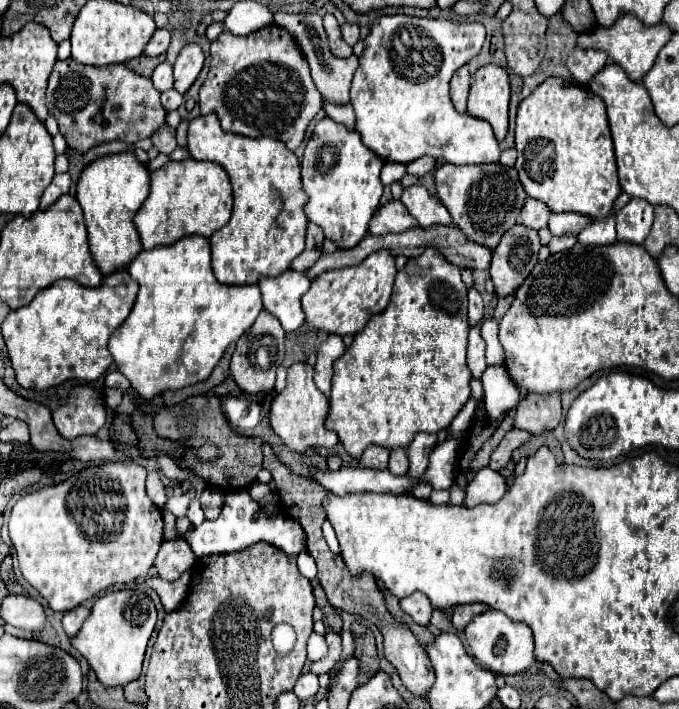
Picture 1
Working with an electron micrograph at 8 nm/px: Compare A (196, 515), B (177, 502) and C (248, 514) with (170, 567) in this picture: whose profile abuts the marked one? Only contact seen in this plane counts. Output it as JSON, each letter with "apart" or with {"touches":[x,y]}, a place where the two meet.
{"A":"apart","B":"apart","C":{"touches":[186,543]}}

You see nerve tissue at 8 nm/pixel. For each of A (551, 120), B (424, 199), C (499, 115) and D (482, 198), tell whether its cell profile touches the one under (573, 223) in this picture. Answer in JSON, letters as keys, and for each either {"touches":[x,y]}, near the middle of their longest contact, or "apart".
{"A":{"touches":[573,212]},"B":"apart","C":"apart","D":"apart"}

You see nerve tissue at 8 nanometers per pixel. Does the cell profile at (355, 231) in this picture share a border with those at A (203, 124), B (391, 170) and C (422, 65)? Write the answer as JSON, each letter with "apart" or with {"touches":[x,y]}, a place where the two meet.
{"A":{"touches":[305,193]},"B":{"touches":[380,174]},"C":{"touches":[368,147]}}

